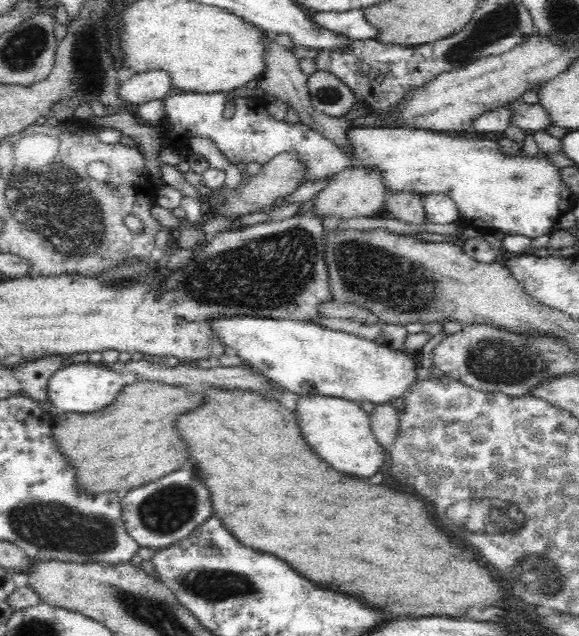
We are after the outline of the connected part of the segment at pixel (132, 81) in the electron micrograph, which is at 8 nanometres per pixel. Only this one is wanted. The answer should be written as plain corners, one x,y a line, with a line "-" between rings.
161,70
136,73
123,84
117,86
121,102
132,106
145,104
150,100
163,100
171,87
169,74

